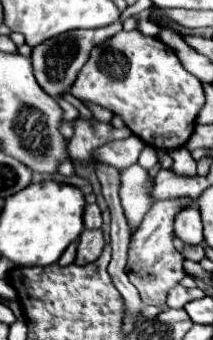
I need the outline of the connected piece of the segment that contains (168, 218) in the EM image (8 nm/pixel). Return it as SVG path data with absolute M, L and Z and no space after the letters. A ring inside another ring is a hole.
M167 199L167 201L153 203L151 209L147 211L143 223L139 225L139 229L131 235L125 273L127 273L129 281L139 289L145 305L165 307L167 293L175 285L179 285L179 281L185 277L183 257L175 249L171 233L173 233L173 215L177 215L177 209L181 211L181 207L187 207L189 203L193 203L193 201L191 199Z

